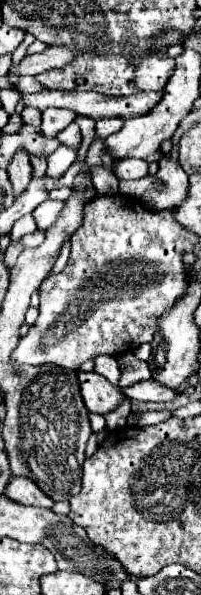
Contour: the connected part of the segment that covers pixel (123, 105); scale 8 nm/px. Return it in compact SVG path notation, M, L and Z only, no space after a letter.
M45 91L45 93L37 93L37 95L23 95L23 99L25 99L25 105L37 107L41 111L47 107L65 107L65 109L75 111L77 115L85 115L85 117L99 121L99 119L111 119L111 117L123 117L123 119L141 117L157 105L157 101L161 99L161 93L137 93L137 95L129 95L129 97L107 97L107 95L93 93L93 91Z

